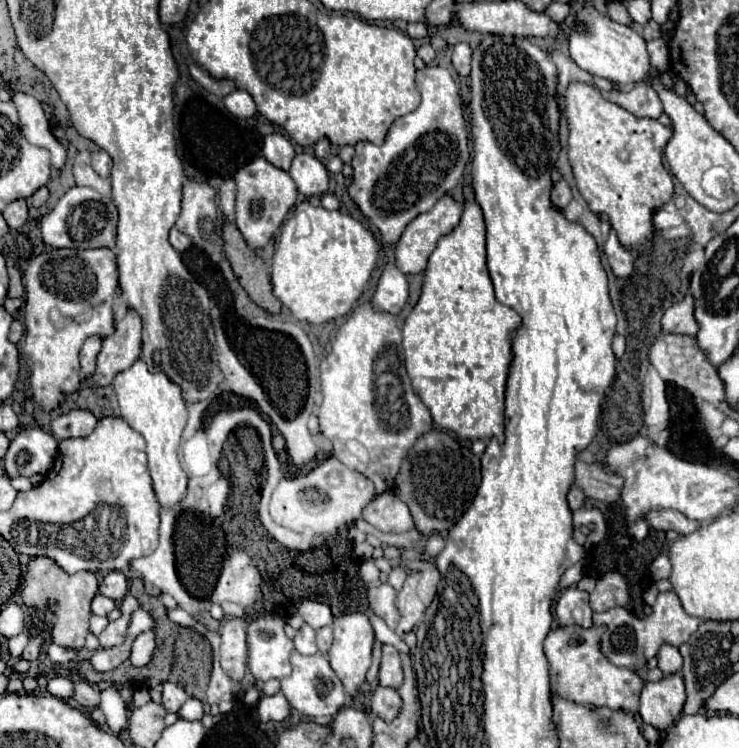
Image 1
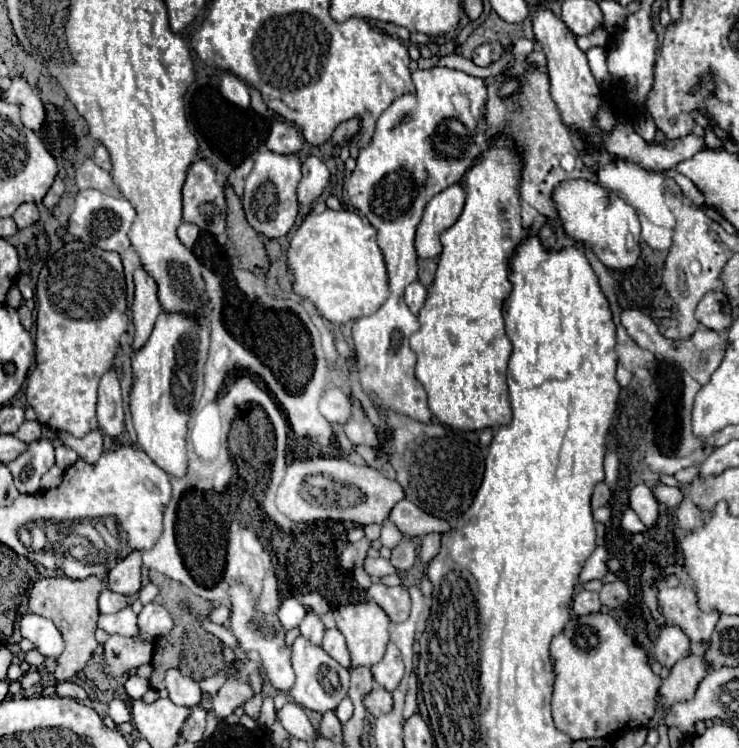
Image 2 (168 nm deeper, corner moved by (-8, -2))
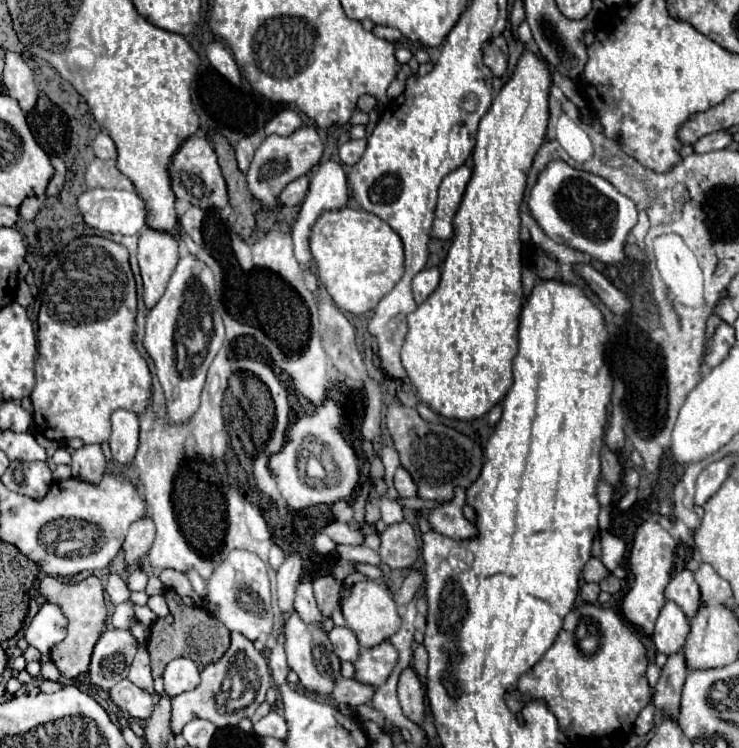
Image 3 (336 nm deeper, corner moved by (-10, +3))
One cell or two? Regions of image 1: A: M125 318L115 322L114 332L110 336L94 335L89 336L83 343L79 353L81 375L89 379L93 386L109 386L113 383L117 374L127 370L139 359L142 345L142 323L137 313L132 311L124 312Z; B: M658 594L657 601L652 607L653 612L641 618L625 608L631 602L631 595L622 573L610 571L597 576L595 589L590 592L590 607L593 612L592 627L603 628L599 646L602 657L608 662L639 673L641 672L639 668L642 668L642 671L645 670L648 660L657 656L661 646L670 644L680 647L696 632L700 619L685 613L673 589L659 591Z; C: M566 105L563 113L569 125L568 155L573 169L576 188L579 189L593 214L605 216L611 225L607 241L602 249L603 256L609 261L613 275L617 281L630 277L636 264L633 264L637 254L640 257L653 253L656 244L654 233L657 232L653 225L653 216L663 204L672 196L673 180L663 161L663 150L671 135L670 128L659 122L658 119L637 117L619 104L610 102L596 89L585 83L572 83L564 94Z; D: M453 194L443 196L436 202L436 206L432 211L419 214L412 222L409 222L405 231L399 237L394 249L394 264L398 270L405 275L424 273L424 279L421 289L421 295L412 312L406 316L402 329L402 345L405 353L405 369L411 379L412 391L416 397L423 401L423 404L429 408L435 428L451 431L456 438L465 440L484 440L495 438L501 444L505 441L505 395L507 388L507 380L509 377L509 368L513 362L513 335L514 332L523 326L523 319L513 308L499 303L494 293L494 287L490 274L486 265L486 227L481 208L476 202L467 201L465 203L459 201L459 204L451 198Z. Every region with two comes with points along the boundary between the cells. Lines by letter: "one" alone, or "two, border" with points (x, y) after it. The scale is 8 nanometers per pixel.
A: two, border (104, 337), (96, 358), (89, 379)
B: two, border (624, 607), (616, 606), (605, 611), (595, 611), (593, 613)
C: two, border (611, 229), (616, 234), (618, 241), (635, 256)
D: two, border (463, 203), (458, 224), (436, 242), (434, 250), (428, 256), (424, 272)

